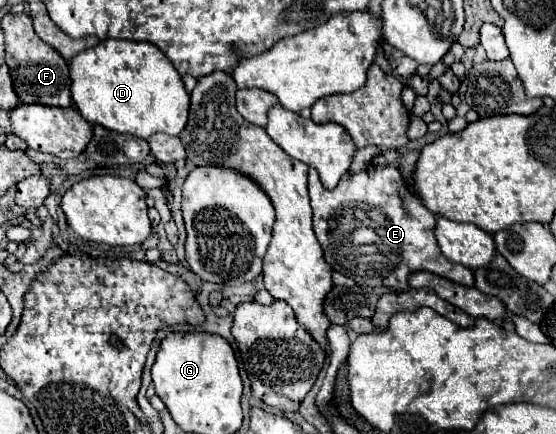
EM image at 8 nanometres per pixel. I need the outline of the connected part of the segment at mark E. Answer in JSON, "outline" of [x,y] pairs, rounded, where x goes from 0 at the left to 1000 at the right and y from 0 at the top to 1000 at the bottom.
{"outline":[[[665,378],[658,392],[644,401],[619,401],[601,438],[583,433],[572,396],[558,387],[554,438],[558,438],[558,475],[565,484],[565,535],[583,576],[586,604],[597,613],[597,622],[640,645],[640,654],[662,659],[662,664],[698,659],[698,664],[709,664],[712,673],[730,673],[737,668],[734,636],[741,627],[766,622],[795,641],[817,645],[831,659],[853,659],[853,631],[845,618],[799,599],[799,585],[791,581],[784,548],[781,548],[784,493],[770,488],[755,470],[755,461],[741,452],[737,438],[727,433],[727,415],[709,382]]]}

